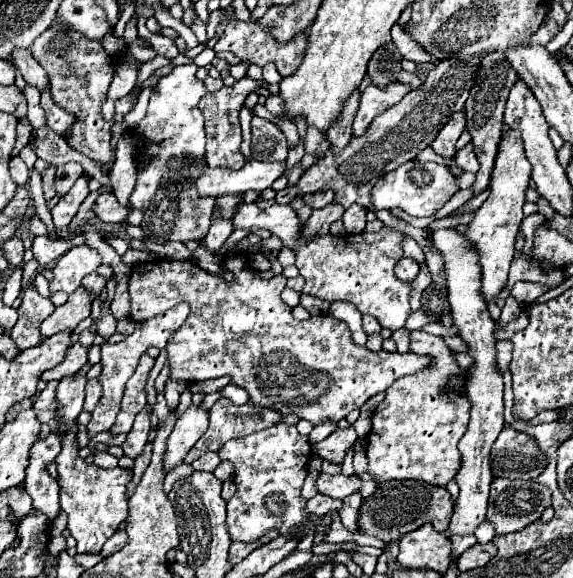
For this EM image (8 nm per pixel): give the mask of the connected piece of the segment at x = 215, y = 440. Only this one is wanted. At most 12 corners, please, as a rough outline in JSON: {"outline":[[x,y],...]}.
{"outline":[[220,398],[210,408],[210,426],[188,452],[192,464],[218,452],[228,440],[274,424],[296,424],[276,410],[236,406]]}

